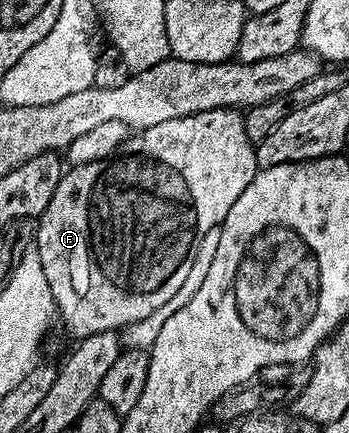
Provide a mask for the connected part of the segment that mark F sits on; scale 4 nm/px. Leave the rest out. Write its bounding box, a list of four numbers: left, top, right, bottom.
[34,108,257,338]

